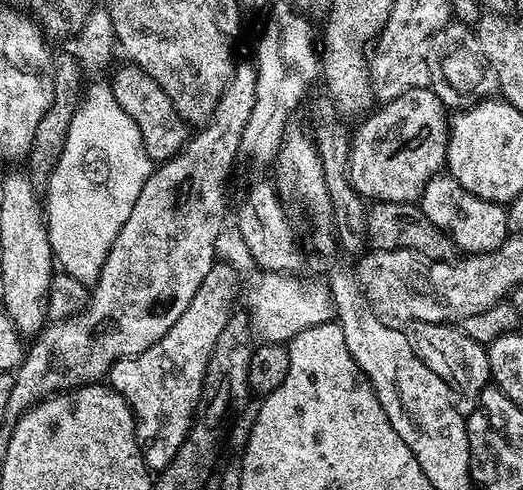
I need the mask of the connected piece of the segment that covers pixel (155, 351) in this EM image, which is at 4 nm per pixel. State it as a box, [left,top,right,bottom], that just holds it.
[106,261,238,472]

